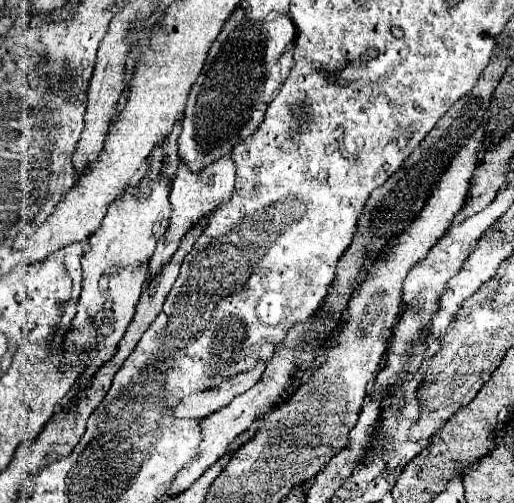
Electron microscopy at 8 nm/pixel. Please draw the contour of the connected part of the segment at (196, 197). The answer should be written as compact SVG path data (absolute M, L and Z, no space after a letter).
M227 153L221 159L209 163L207 167L203 167L199 173L191 173L189 167L185 165L185 161L179 161L177 167L177 175L173 181L173 189L171 189L171 205L173 205L173 217L171 217L171 225L165 231L165 235L159 239L157 249L149 261L149 273L155 275L159 273L159 269L173 257L173 253L179 249L183 235L203 217L211 215L223 201L227 201L227 197L231 197L231 189L233 189L233 181L235 181L235 161L233 155Z

